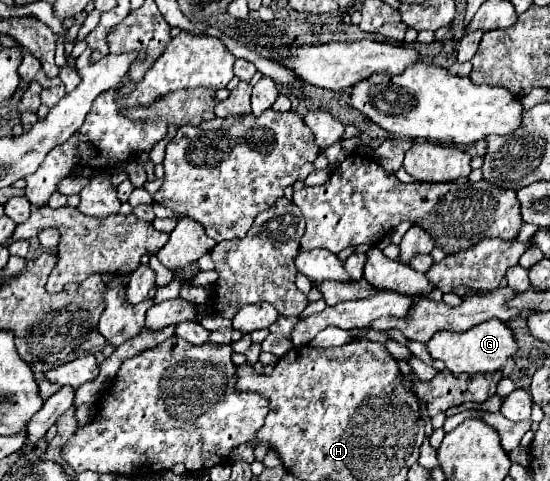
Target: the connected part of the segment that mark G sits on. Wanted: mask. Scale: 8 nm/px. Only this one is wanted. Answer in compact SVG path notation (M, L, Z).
M486 320L474 328L470 328L464 334L456 332L436 332L428 342L426 350L434 360L442 360L446 368L454 374L476 374L476 372L496 372L504 366L504 362L516 352L516 340L512 336L512 330L500 322L500 320Z

